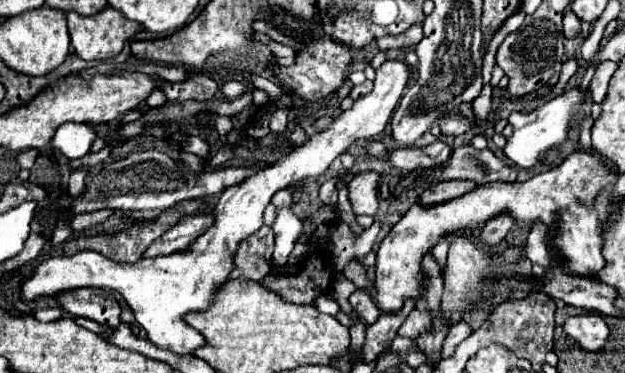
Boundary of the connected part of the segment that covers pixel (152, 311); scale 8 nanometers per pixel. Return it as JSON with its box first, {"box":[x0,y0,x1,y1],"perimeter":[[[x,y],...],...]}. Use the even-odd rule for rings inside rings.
{"box":[21,60,407,356],"perimeter":[[[387,60],[383,66],[379,66],[373,92],[355,100],[353,108],[345,110],[341,118],[333,120],[333,124],[327,130],[307,138],[303,146],[281,156],[273,166],[259,170],[257,174],[249,176],[237,186],[227,188],[221,194],[219,204],[215,206],[215,224],[207,228],[207,232],[203,232],[187,248],[173,252],[169,256],[143,258],[133,264],[119,264],[105,258],[99,252],[89,250],[79,252],[75,256],[51,256],[43,260],[35,268],[35,272],[25,280],[25,284],[21,286],[21,300],[31,302],[35,298],[55,296],[75,288],[111,288],[121,292],[121,296],[133,310],[135,320],[147,330],[147,338],[157,348],[181,356],[193,354],[195,350],[205,346],[205,336],[199,330],[191,328],[185,322],[185,316],[189,312],[203,312],[217,300],[217,292],[229,280],[235,268],[235,248],[239,248],[239,244],[247,236],[261,228],[263,212],[271,202],[273,194],[281,188],[291,186],[293,182],[321,176],[329,168],[329,164],[339,154],[343,154],[355,140],[369,140],[379,136],[385,130],[393,110],[397,108],[403,96],[407,76],[407,66],[399,60]]]}

